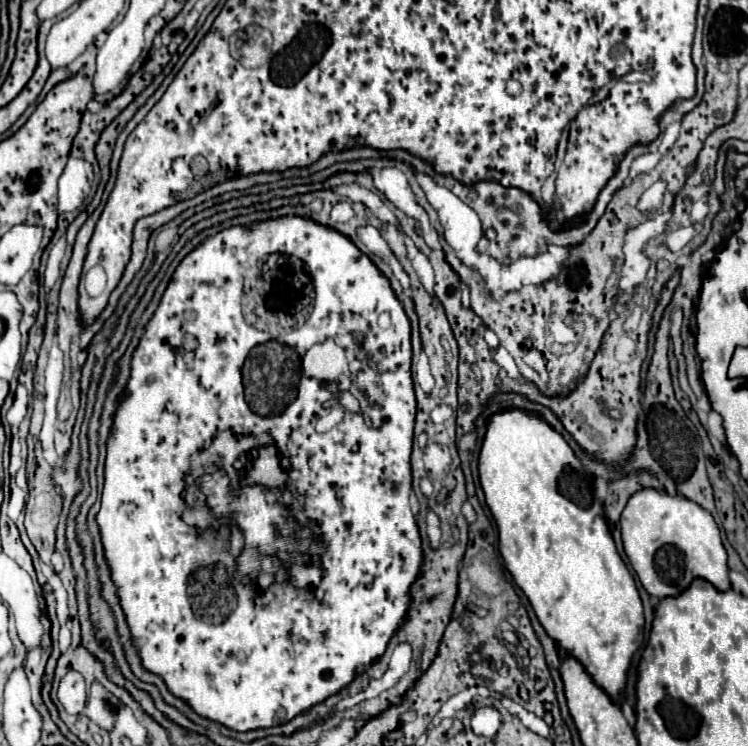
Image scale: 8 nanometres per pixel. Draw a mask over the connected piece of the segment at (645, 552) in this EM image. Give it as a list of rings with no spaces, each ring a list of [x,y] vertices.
[[[651,487],[633,493],[621,515],[621,535],[625,553],[649,595],[675,597],[697,577],[707,579],[719,591],[731,587],[717,523],[707,509],[685,495],[667,495]]]

